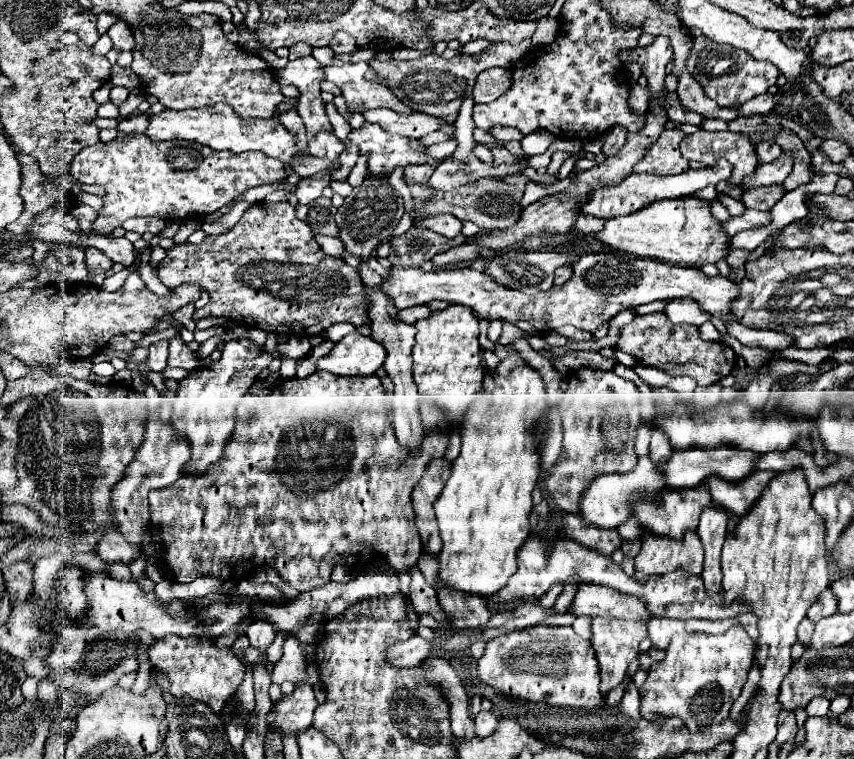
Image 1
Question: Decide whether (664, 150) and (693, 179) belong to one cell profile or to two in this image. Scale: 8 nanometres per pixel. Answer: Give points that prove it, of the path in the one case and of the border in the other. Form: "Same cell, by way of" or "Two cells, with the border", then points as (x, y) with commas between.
Two cells, with the border (651, 173), (655, 175), (669, 176), (682, 174), (682, 172), (685, 172), (686, 170), (690, 169)

